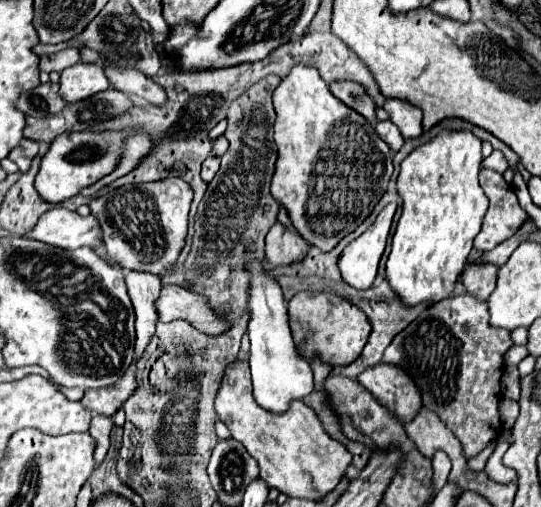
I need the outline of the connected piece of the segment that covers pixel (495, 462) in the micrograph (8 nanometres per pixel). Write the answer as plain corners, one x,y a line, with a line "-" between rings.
501,437
501,439
497,441
495,453
493,453
493,455
489,457
489,461
487,461
487,467
485,467
485,471
487,471
487,475
489,475
493,481
499,481
499,483
517,481
517,477
515,477
515,471
513,471
513,469
509,469
509,467
505,467
505,465
503,465
503,461
501,461
507,449
509,449
509,443
505,441
505,437

